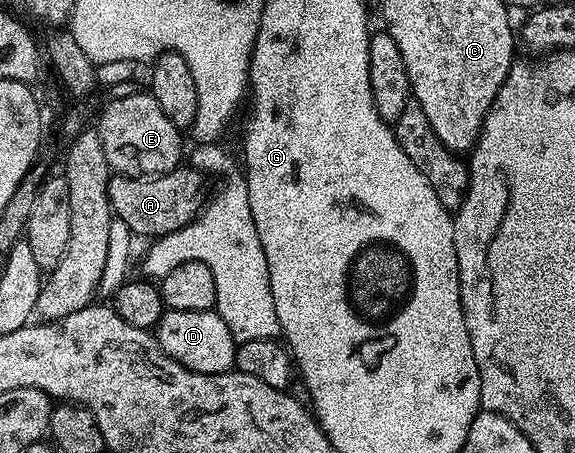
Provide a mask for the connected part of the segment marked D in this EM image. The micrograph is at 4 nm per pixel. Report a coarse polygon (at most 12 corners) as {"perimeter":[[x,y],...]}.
{"perimeter":[[216,310],[163,311],[152,335],[190,372],[234,368],[238,344]]}

